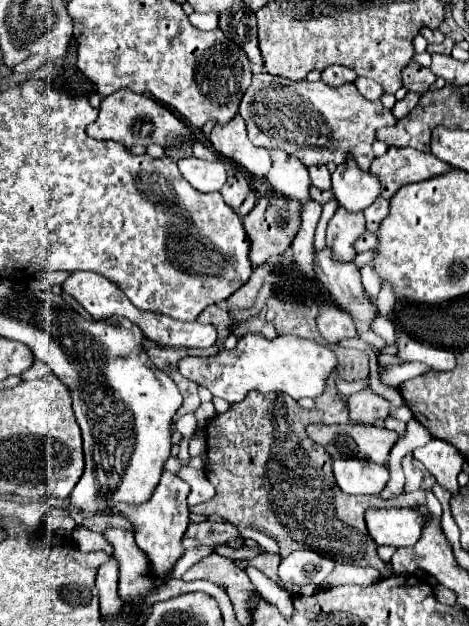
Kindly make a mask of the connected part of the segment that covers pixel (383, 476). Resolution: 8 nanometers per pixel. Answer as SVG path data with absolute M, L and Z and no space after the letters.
M341 458L341 460L333 460L333 476L337 480L337 486L345 494L377 496L389 480L389 470L387 466L379 466L369 460Z

